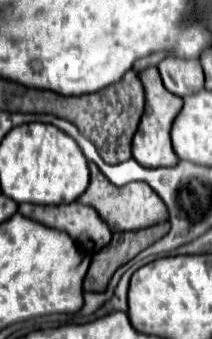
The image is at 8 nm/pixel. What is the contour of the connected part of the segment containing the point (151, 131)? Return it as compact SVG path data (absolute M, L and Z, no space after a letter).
M148 67L140 73L140 81L146 89L146 109L140 121L140 127L134 135L134 143L132 143L132 157L144 165L144 167L164 167L164 165L176 165L180 159L176 157L172 143L170 143L170 129L172 129L172 121L174 117L180 113L182 109L182 99L168 93L166 87L162 85L160 73L156 67Z

